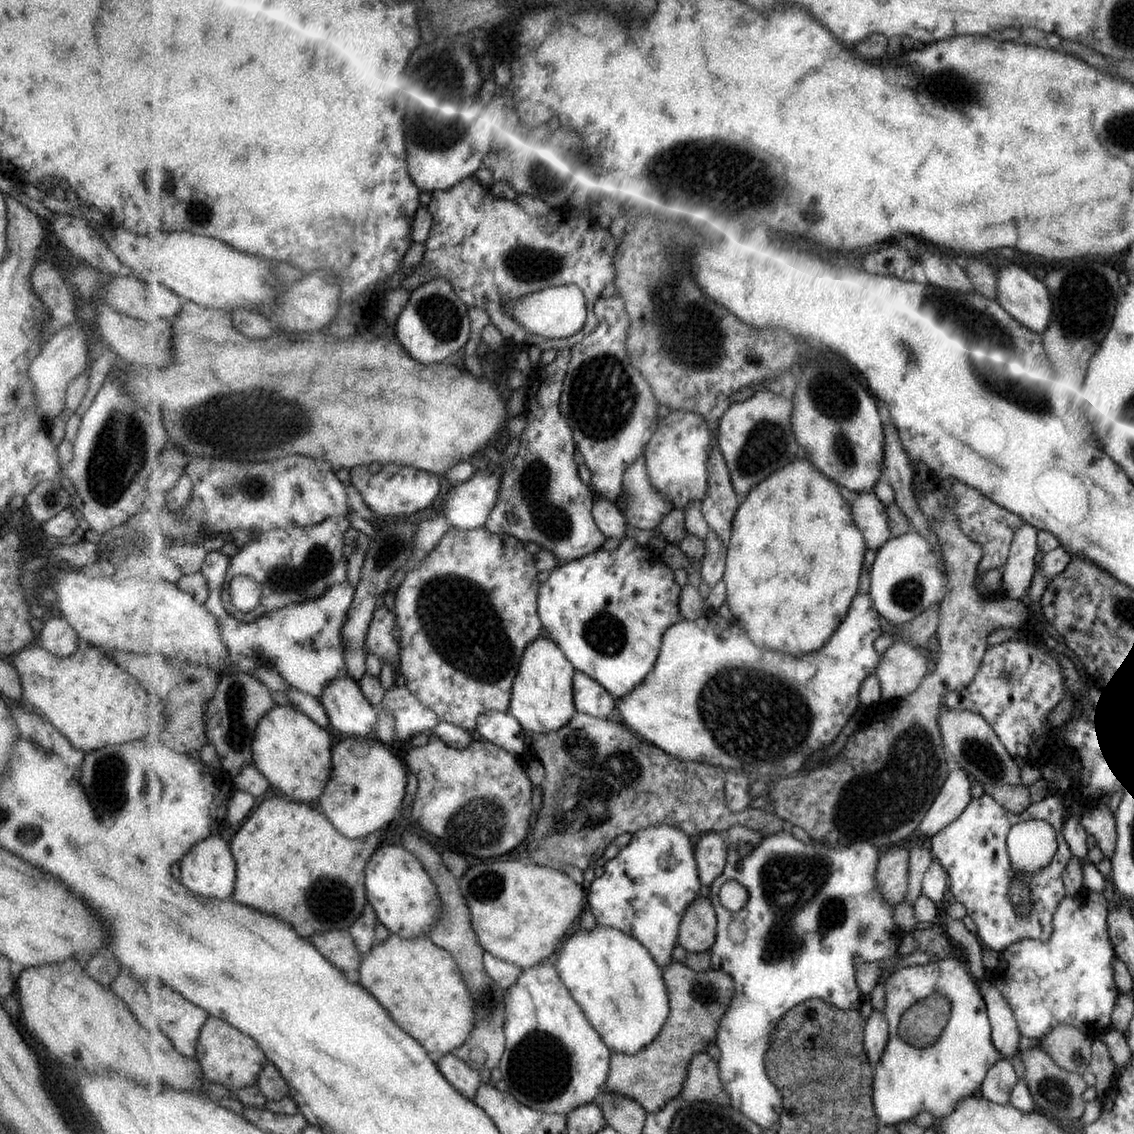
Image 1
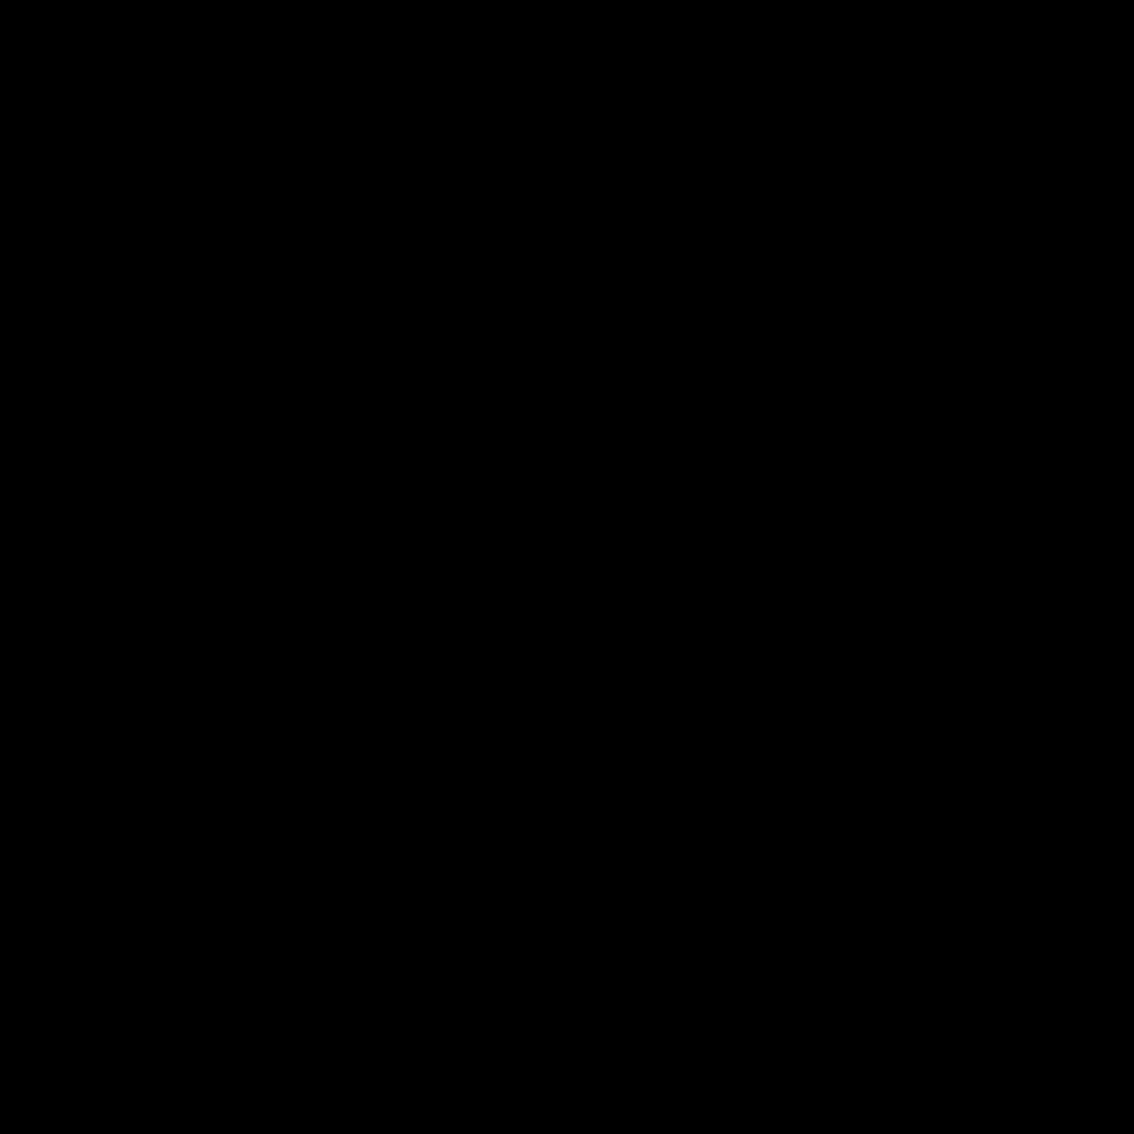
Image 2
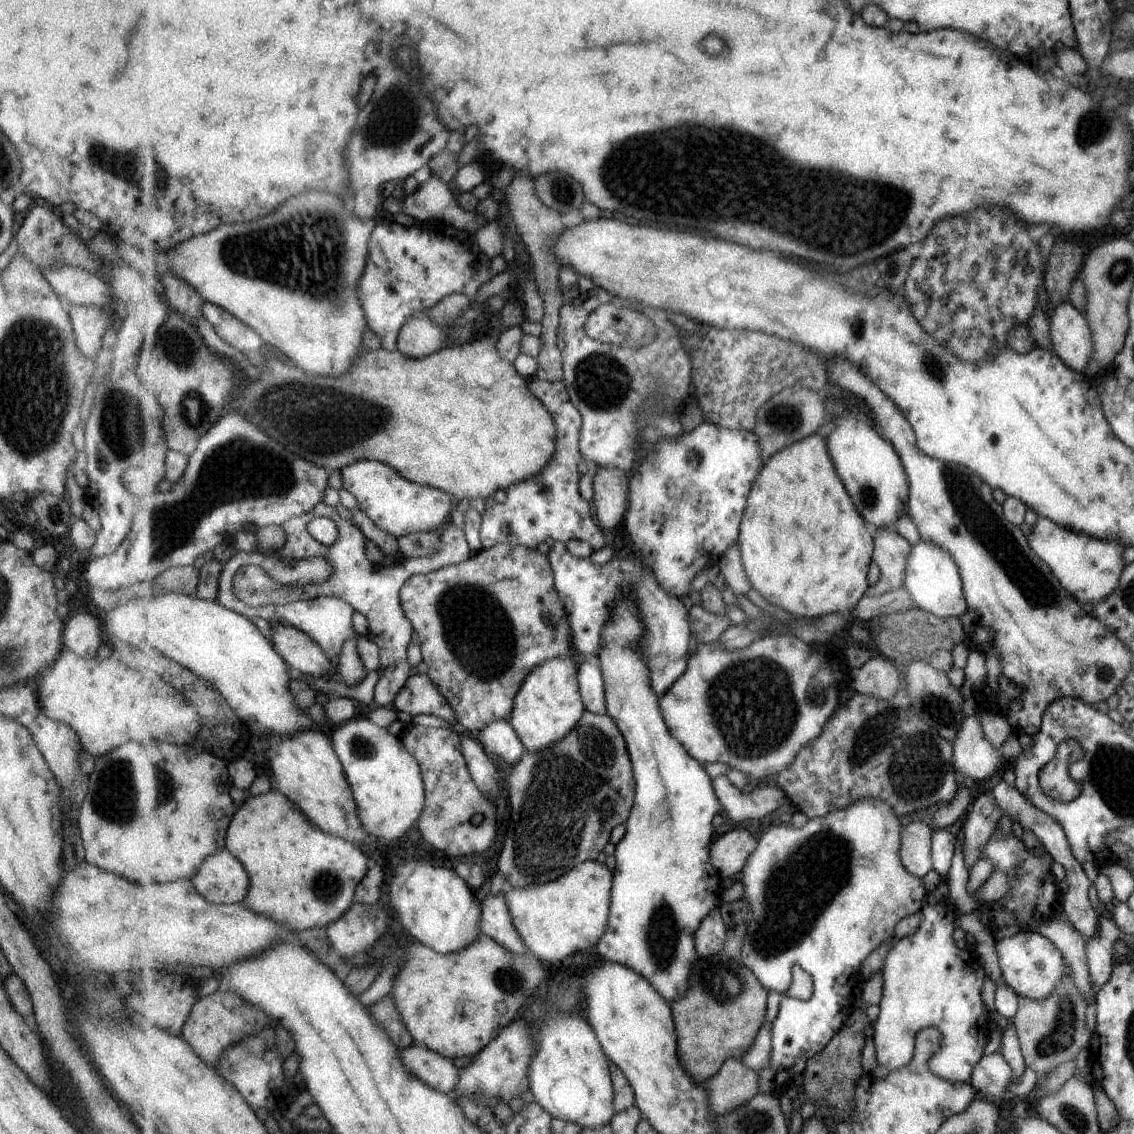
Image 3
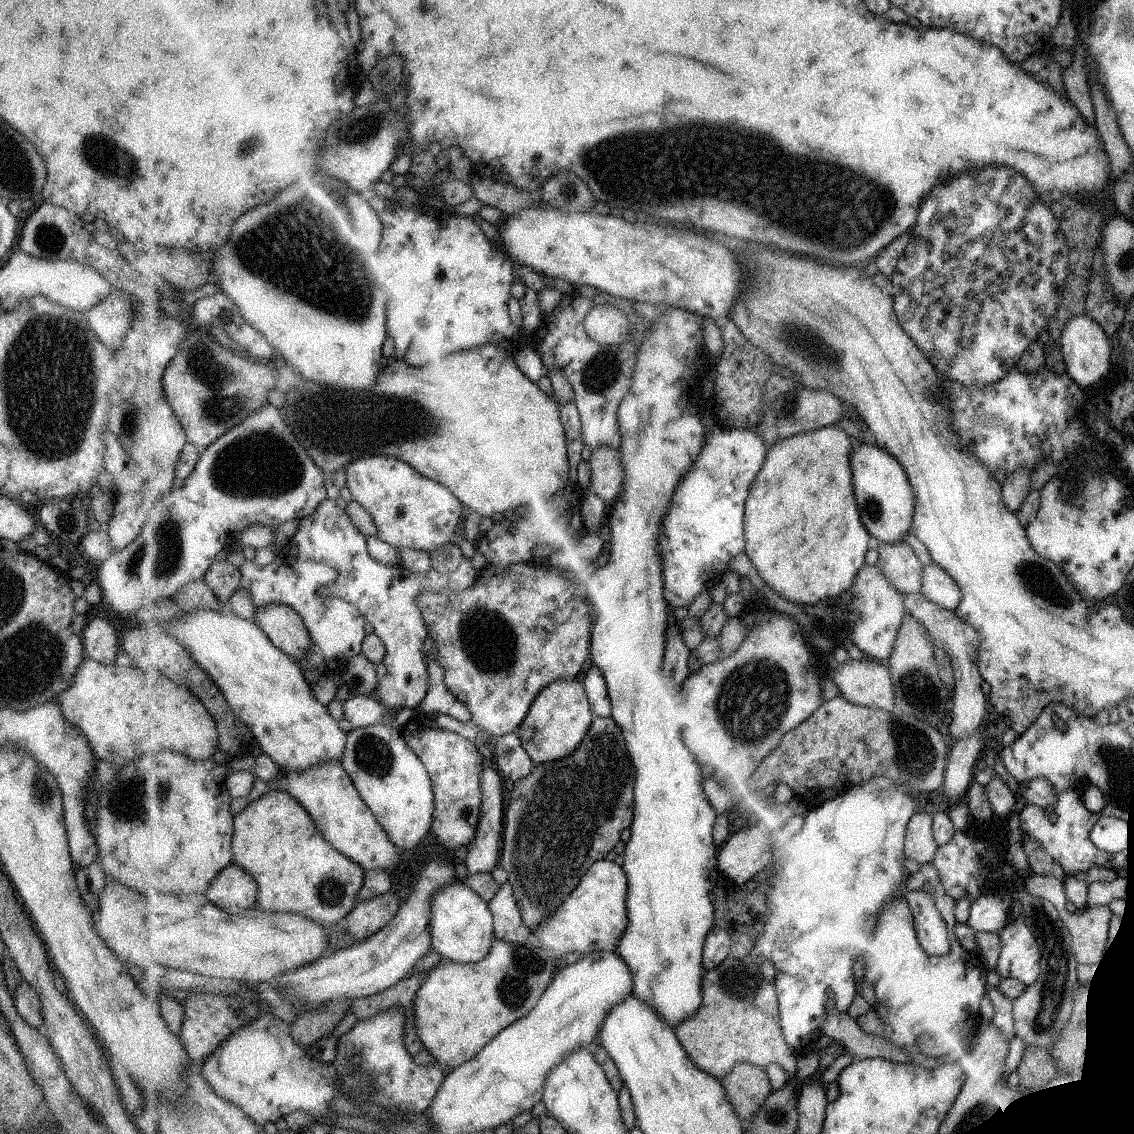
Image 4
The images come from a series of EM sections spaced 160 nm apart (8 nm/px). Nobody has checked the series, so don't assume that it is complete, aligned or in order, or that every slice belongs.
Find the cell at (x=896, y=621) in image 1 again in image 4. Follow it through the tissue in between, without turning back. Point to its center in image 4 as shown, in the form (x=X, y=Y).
(x=937, y=585)

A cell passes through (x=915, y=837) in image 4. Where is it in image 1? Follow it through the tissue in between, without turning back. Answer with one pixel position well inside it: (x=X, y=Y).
(x=893, y=876)

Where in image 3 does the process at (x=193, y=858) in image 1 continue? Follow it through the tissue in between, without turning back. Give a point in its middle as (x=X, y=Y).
(x=223, y=880)

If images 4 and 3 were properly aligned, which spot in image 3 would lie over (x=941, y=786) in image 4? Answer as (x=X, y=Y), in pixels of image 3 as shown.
(x=944, y=790)

